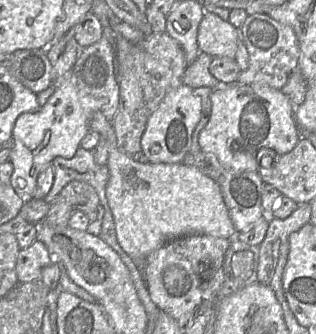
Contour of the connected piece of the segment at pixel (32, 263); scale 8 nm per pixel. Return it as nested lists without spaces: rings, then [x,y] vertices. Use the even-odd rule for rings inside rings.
[[[35,240],[29,248],[20,249],[16,262],[18,283],[42,280],[43,269],[51,263],[46,245],[39,240]]]

